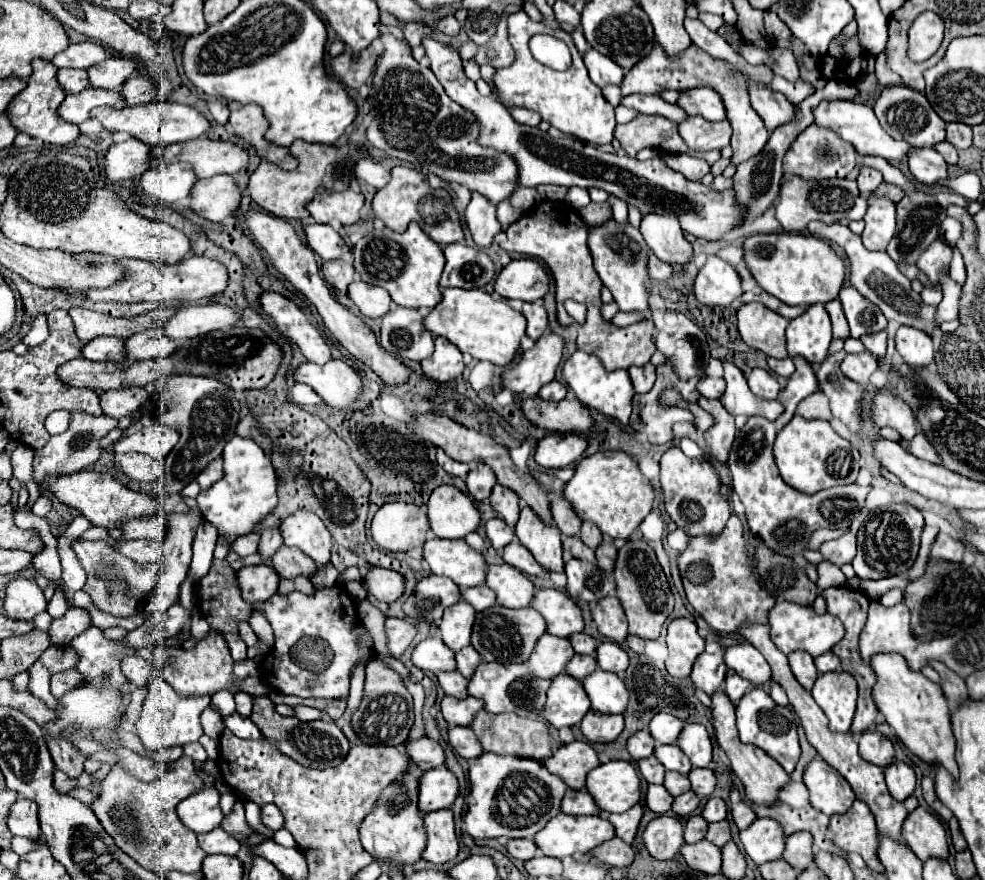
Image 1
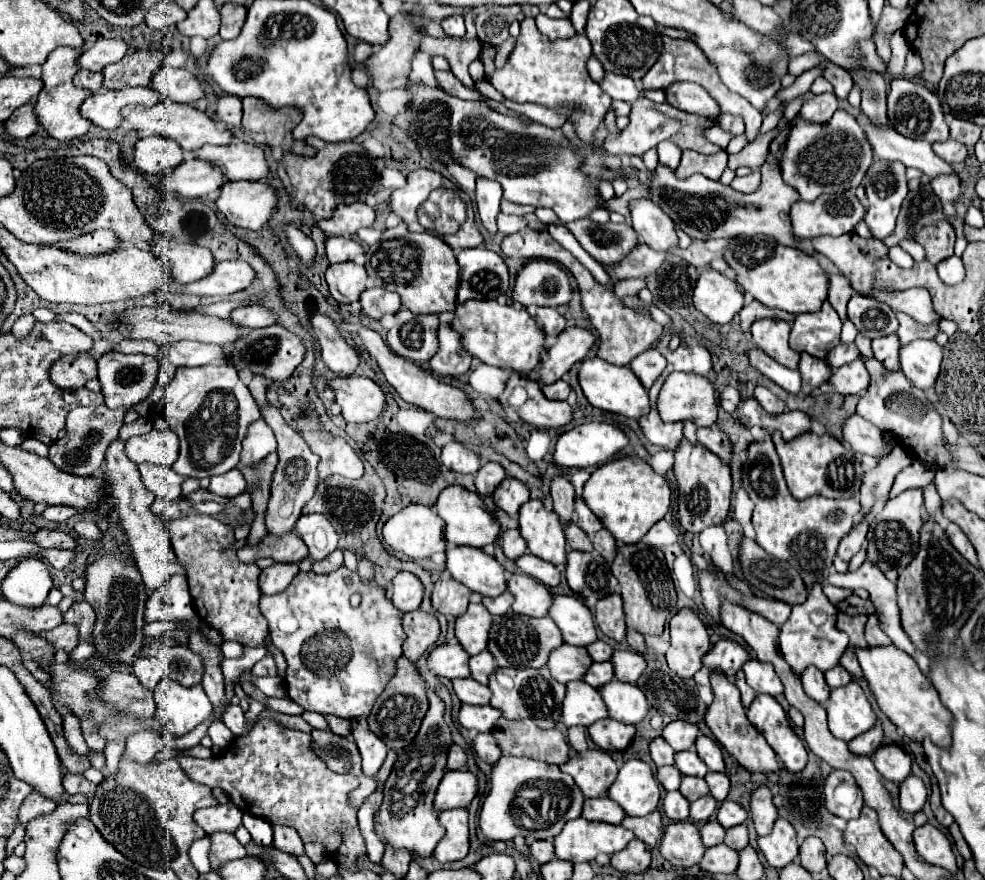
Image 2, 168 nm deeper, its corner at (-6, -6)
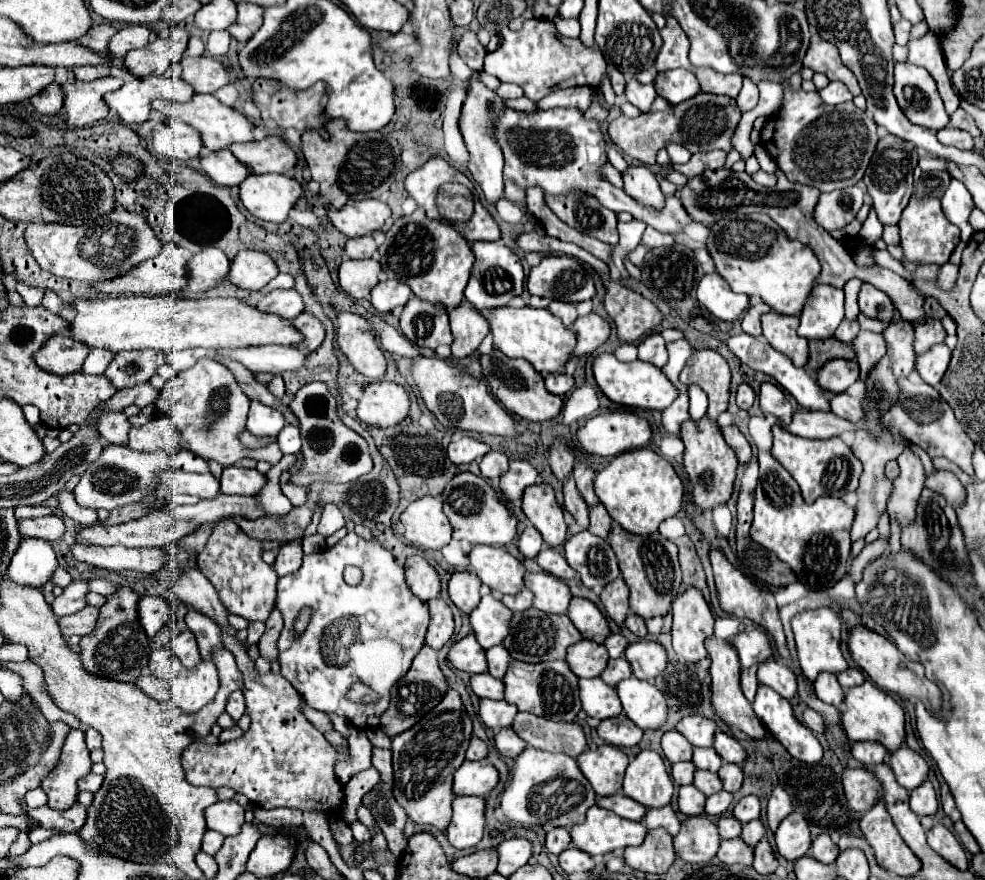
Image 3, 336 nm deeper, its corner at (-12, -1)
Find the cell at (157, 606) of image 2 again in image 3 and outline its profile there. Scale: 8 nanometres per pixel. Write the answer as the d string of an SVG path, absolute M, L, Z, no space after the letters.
M145 595L139 601L139 617L145 633L153 637L173 615L173 607L157 595Z

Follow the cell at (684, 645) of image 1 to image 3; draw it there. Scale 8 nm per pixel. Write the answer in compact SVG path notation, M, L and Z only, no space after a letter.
M687 589L673 601L673 649L685 663L707 659L705 639L713 635L713 613L697 589Z

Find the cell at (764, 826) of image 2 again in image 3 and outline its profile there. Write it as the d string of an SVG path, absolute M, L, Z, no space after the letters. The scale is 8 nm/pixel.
M775 787L771 797L769 797L769 803L767 803L767 823L769 823L769 829L777 831L781 819L785 819L791 813L791 809L793 809L791 807L791 799L785 793L785 789Z

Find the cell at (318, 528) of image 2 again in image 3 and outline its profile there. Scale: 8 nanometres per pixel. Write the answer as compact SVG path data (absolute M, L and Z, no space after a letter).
M325 505L321 521L319 521L319 527L317 527L317 533L327 539L329 535L339 531L341 527L345 527L345 519L343 519L341 511L335 505Z

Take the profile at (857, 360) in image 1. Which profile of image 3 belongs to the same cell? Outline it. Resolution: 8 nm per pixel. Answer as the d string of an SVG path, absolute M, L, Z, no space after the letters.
M833 359L821 367L819 373L819 385L825 391L831 393L845 393L849 385L853 385L859 379L859 365L857 361L847 361L847 359Z

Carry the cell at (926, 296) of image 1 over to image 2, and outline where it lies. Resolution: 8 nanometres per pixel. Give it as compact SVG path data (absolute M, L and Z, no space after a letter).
M899 312L897 314L897 320L899 320L899 330L897 330L897 336L901 338L901 344L909 344L917 338L935 338L939 328L937 324L931 324L931 326L923 326L919 322L915 322L911 316Z

